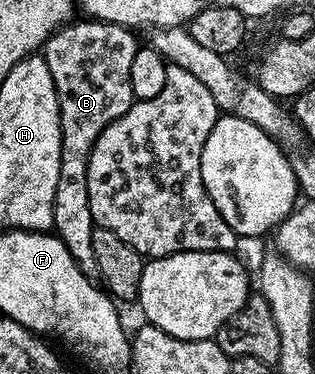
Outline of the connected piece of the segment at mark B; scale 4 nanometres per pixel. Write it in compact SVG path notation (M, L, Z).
M73 21L58 28L42 48L42 58L54 77L54 89L60 106L62 153L58 169L58 189L54 189L54 233L70 249L70 255L90 277L99 276L98 261L94 261L94 229L97 227L90 213L90 185L88 166L90 155L102 129L134 102L130 89L130 69L138 46L133 32L117 23Z

